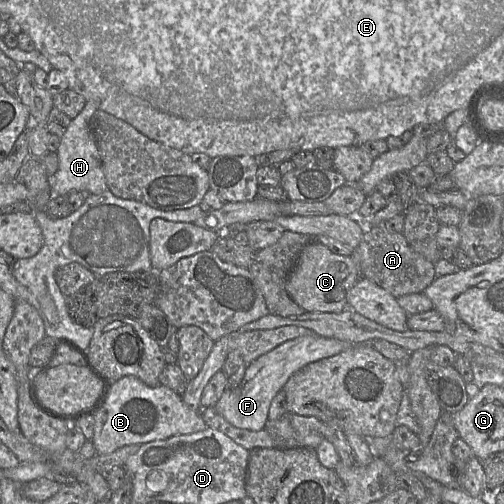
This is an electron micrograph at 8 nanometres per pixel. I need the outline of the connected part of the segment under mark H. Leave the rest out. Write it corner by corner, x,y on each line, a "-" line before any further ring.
86,101
82,111
73,119
62,135
57,155
59,167
50,178
52,197
67,195
72,190
80,190
87,194
101,194
108,189
105,174
99,157
98,147
90,129
90,121
98,110
96,103

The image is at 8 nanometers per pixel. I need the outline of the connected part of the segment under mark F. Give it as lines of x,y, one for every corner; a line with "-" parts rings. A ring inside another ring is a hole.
319,335
301,336
286,341
248,364
242,382
237,387
227,387
213,408
237,428
260,431
265,428
268,420
271,401
283,390
294,373
310,363
335,356
351,346
348,342

